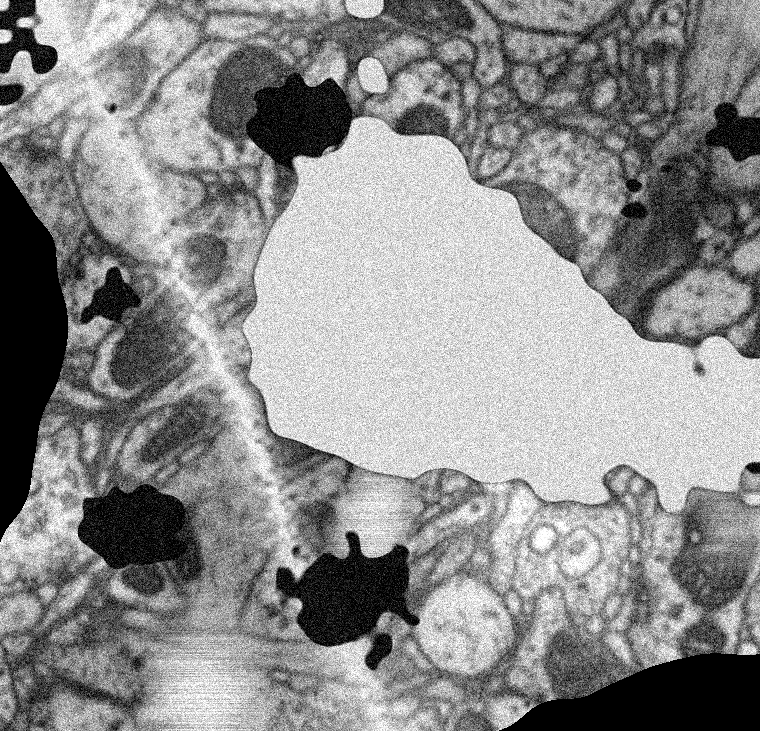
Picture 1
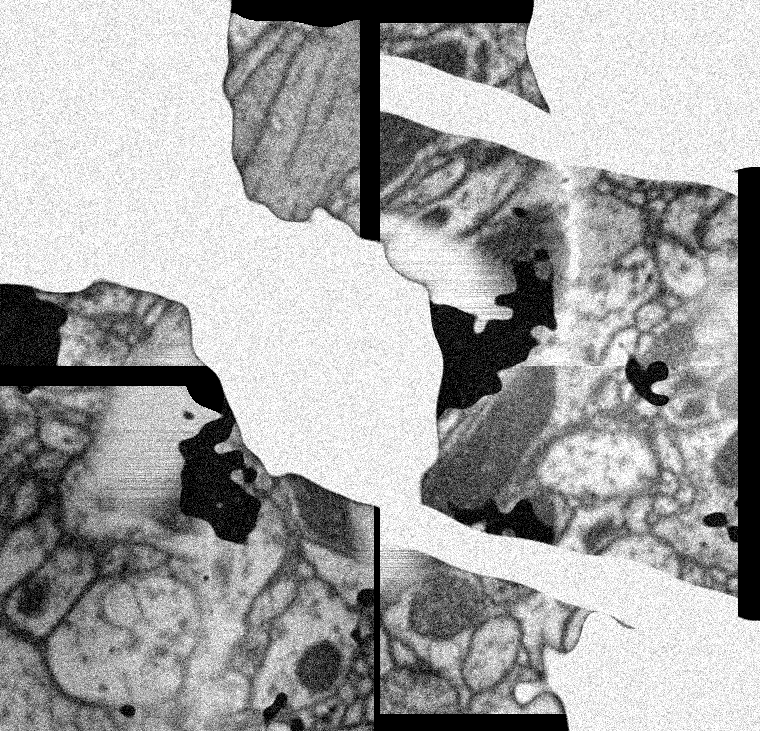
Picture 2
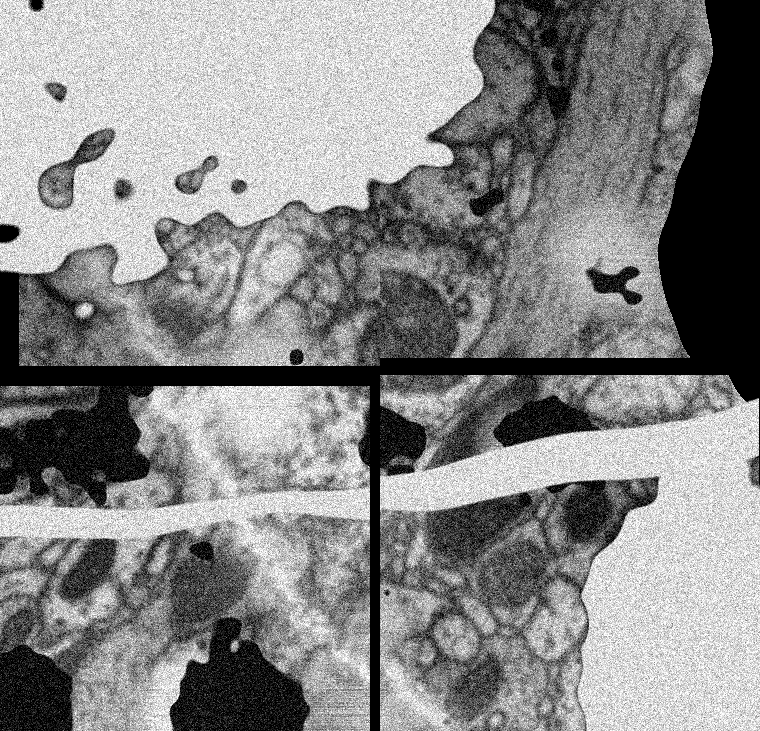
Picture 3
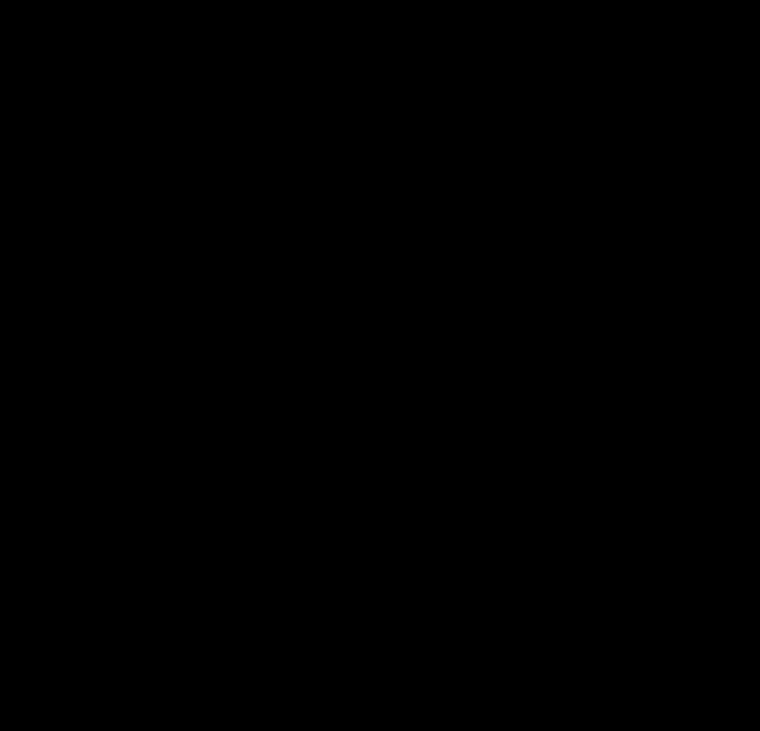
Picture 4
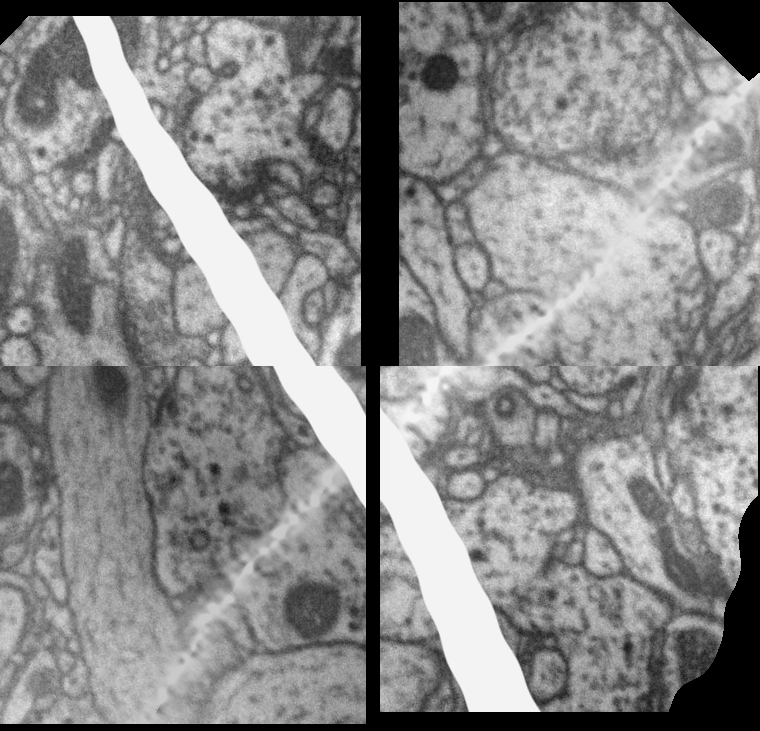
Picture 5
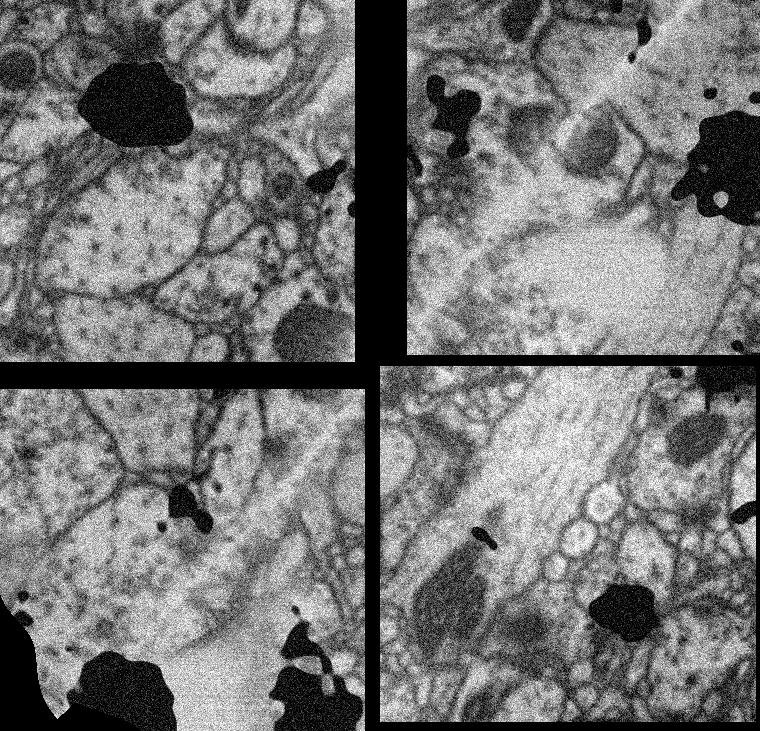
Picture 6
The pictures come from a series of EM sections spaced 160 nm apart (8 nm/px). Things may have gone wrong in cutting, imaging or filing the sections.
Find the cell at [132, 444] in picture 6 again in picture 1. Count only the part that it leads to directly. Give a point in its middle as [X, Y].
[137, 206]

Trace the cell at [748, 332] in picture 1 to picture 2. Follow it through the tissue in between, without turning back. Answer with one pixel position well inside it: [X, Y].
[541, 616]

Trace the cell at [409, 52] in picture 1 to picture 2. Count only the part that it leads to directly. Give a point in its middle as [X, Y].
[276, 599]

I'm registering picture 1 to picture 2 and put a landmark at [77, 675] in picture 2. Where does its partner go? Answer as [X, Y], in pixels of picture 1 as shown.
[173, 159]

